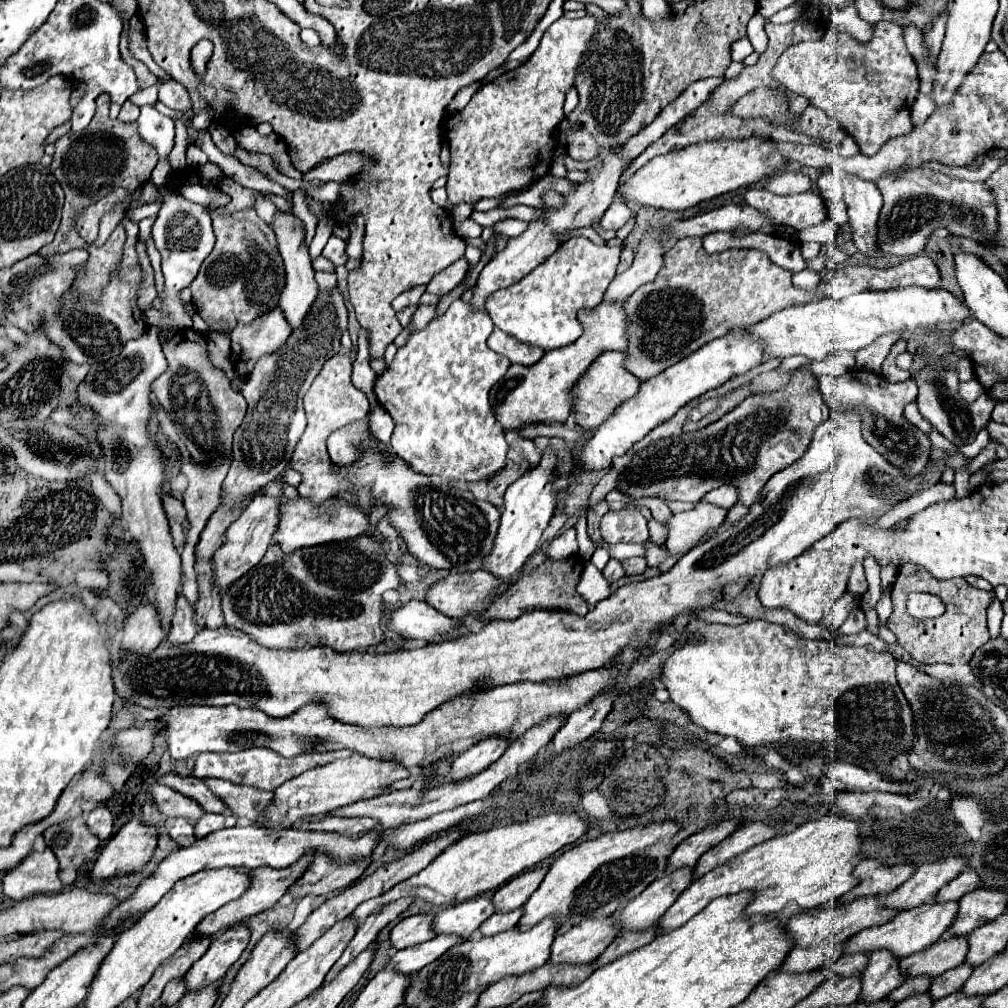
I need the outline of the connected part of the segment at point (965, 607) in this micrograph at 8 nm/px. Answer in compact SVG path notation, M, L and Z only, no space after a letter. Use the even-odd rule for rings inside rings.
M906 563L898 569L898 579L892 589L894 613L888 619L888 629L894 631L894 635L898 637L898 645L902 645L912 655L912 659L920 663L926 663L926 665L968 663L974 651L990 639L988 627L986 627L986 611L994 599L996 599L994 591L976 589L968 585L964 578L939 581L926 569L920 569L919 565ZM910 591L930 591L932 595L938 595L944 601L946 611L936 619L930 619L926 623L916 623L916 619L912 619L906 613L906 595Z

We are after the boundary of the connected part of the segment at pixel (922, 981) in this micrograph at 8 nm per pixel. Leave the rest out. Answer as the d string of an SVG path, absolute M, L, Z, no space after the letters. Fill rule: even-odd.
M916 977L916 979L908 979L904 981L898 989L894 989L890 995L888 995L888 1001L894 1001L894 1003L900 1003L904 1001L906 997L910 995L920 995L920 993L926 993L928 987L930 987L932 979L928 977Z

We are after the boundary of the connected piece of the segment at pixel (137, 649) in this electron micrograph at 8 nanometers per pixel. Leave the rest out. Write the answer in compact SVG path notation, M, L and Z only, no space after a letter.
M142 605L132 611L124 623L122 635L122 651L132 655L152 653L164 639L156 609L152 605Z

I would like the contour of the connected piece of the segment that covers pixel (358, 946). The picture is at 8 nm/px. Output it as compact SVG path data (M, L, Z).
M406 899L406 901L396 901L396 903L388 905L386 909L382 909L380 913L368 917L368 919L358 927L354 939L348 943L348 947L346 947L344 953L342 953L342 957L340 957L340 959L334 963L334 967L328 971L328 975L324 977L324 983L322 983L322 985L328 985L350 961L354 961L354 959L376 939L378 931L380 931L382 927L386 927L392 919L396 919L410 903L412 903L412 901L408 901L408 899Z

